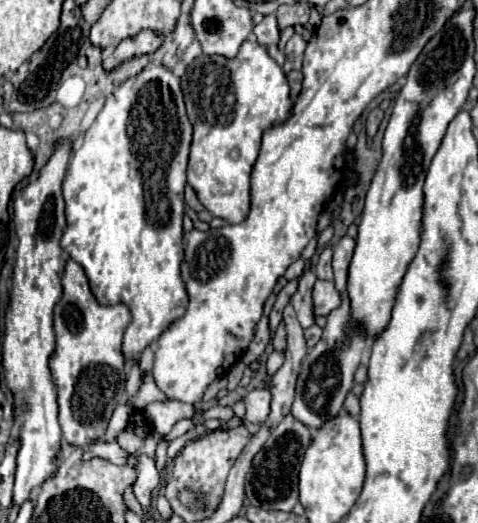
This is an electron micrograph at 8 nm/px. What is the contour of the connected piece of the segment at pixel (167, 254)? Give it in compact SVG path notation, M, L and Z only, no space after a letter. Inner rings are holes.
M178 62L173 70L150 64L110 94L102 112L88 128L84 144L74 152L62 184L66 204L62 248L84 268L90 290L100 304L124 302L130 308L132 322L124 332L122 344L126 360L136 360L148 344L158 340L170 322L186 312L188 304L188 294L180 278L180 262L184 258L182 216L192 124L186 116L180 87L182 76L174 74L176 68L182 70Z

